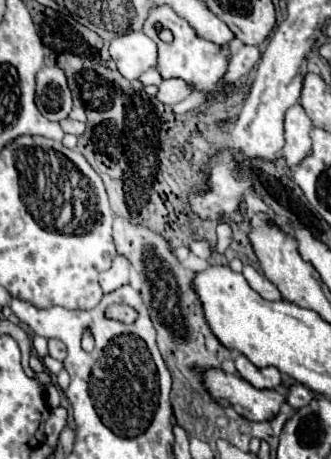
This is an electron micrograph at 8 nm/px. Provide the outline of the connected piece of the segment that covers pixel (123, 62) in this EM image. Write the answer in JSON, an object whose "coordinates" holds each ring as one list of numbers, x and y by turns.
{"coordinates":[[129,32,113,38,109,52,119,72,129,80,137,80,145,70,157,64,157,46,143,32]]}

